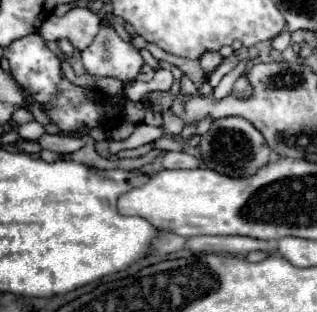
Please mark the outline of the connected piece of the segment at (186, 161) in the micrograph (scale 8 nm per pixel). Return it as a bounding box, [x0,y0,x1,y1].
[162,151,200,169]

